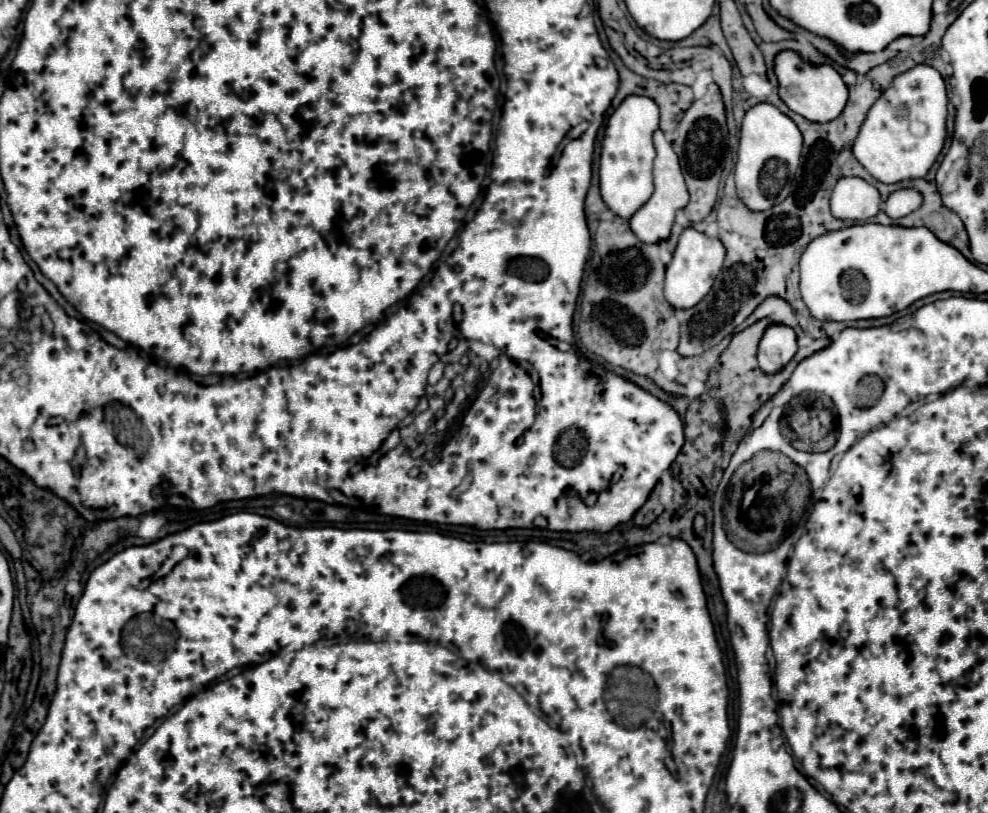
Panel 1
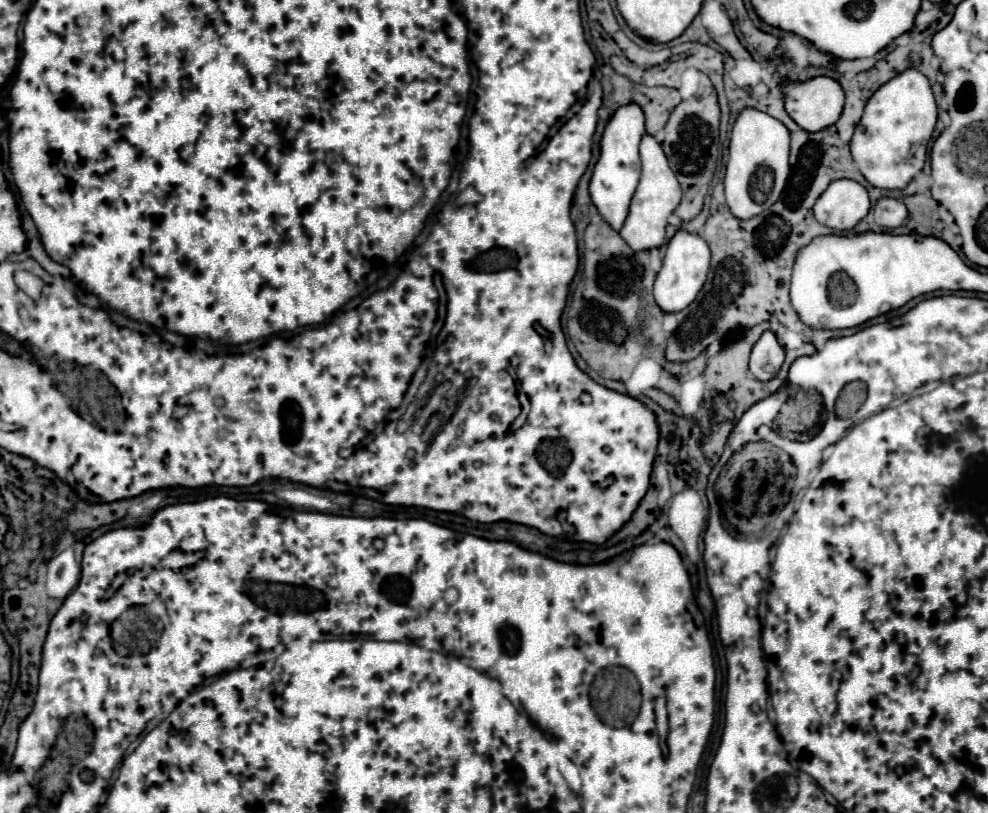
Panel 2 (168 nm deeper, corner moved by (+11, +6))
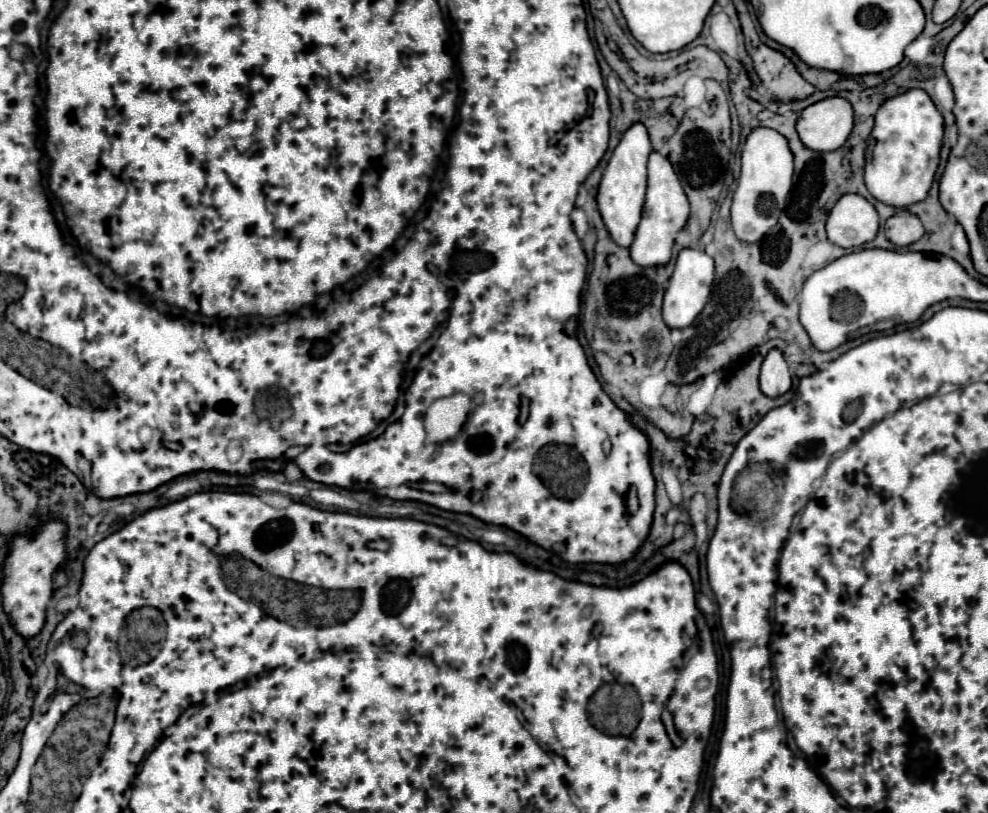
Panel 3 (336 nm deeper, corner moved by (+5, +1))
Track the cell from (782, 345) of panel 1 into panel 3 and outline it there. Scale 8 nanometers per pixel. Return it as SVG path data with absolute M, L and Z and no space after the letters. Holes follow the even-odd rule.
M770 349L768 355L764 357L762 369L760 369L760 389L764 395L768 397L776 397L782 395L790 389L792 385L792 377L790 377L790 369L788 363L782 355L780 349Z

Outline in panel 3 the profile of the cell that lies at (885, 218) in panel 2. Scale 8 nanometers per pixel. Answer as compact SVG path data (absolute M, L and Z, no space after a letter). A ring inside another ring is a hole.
M908 211L892 215L886 221L886 239L898 247L906 247L924 235L920 219Z

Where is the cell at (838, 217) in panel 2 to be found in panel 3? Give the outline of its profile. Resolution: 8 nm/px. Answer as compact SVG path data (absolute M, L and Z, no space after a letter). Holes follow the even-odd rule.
M854 193L842 195L826 221L828 239L840 247L858 247L872 241L878 227L880 219L874 205L862 195Z

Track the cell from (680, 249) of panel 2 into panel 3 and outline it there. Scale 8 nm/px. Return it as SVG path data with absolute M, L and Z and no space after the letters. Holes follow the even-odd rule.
M682 249L676 257L676 267L668 281L668 289L664 293L662 315L666 325L678 327L678 329L688 327L706 305L712 281L714 281L714 259L706 255L702 249Z

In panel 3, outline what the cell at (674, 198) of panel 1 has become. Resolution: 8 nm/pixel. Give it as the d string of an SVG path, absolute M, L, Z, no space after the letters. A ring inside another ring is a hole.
M652 151L648 157L648 191L646 191L646 203L642 209L642 219L638 223L638 229L634 233L634 241L630 245L630 253L634 263L642 267L656 267L666 265L672 257L672 245L678 235L678 231L686 225L688 219L688 199L680 185L678 175L674 173L668 157L660 155L658 151Z

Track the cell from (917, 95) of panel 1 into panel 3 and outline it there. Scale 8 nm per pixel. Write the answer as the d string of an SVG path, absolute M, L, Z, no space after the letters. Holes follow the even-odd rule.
M908 89L886 99L876 113L874 129L866 141L864 179L868 191L878 201L894 207L908 207L926 199L940 163L942 135L942 113L924 89Z

